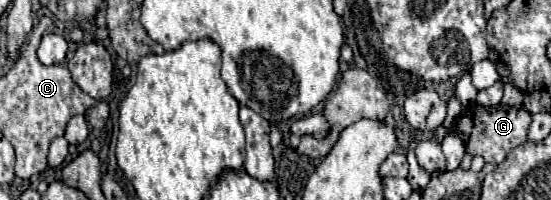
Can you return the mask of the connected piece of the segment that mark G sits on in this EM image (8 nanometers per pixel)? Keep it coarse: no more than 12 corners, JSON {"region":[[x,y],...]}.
{"region":[[473,106],[455,122],[467,152],[501,164],[527,140],[523,106]]}

